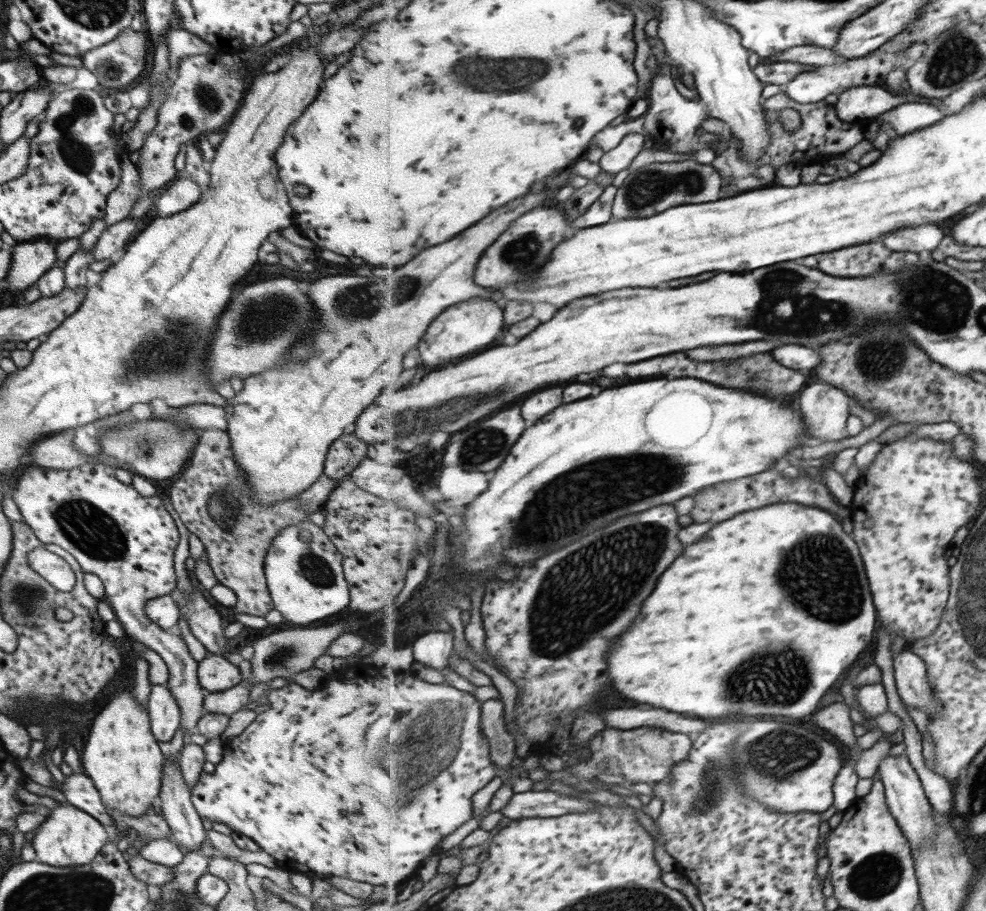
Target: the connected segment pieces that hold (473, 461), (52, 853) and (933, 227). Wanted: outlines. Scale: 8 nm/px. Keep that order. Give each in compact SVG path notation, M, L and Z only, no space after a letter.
M517 404L515 408L503 409L497 412L493 418L481 420L479 424L473 424L465 428L463 432L457 432L445 452L445 464L447 466L461 466L467 472L491 472L497 470L503 461L509 456L513 445L522 437L525 429L529 426L522 415L522 407Z
M58 803L49 816L29 835L36 862L55 867L82 866L95 858L108 841L103 825L89 814L68 803Z
M925 224L915 228L897 230L897 234L889 234L885 238L885 246L889 250L913 253L932 253L937 255L937 248L944 242L945 232L937 224Z

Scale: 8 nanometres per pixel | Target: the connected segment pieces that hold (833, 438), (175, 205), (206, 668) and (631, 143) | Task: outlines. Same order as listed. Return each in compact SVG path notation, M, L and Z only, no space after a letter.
M817 382L803 390L801 410L806 420L808 434L821 442L839 442L847 437L845 426L852 398L840 388Z
M176 177L153 200L158 217L171 216L189 208L201 194L202 188L189 178Z
M209 654L197 662L196 677L201 688L208 692L219 692L235 686L241 680L241 673L225 657Z
M632 133L623 140L616 141L599 162L603 173L614 176L621 170L628 169L633 158L643 150L645 140L647 140L645 133Z

